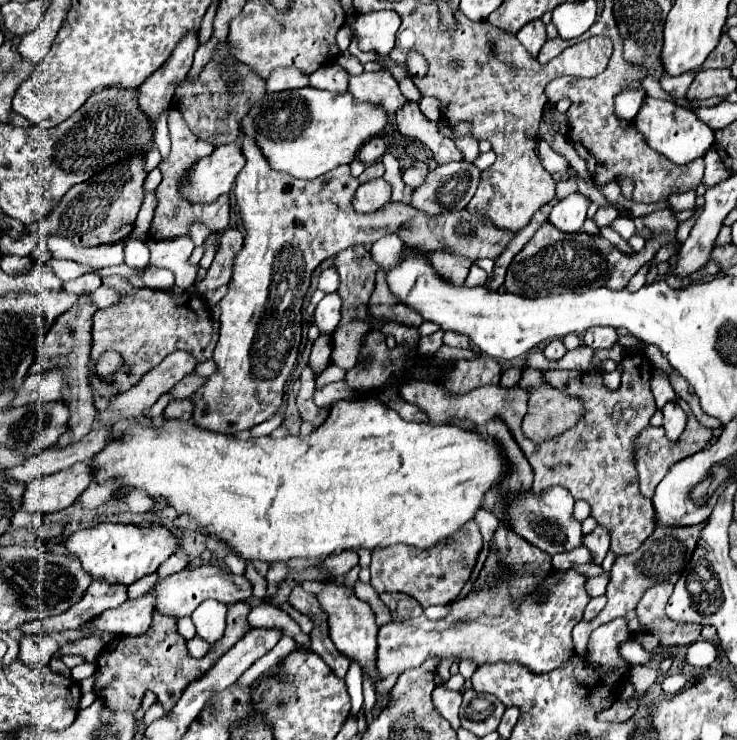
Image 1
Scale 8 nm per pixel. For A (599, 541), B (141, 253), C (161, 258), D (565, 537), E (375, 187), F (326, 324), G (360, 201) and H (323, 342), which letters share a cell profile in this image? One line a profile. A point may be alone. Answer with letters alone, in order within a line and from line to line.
A
B
C
D
E G
F
H

